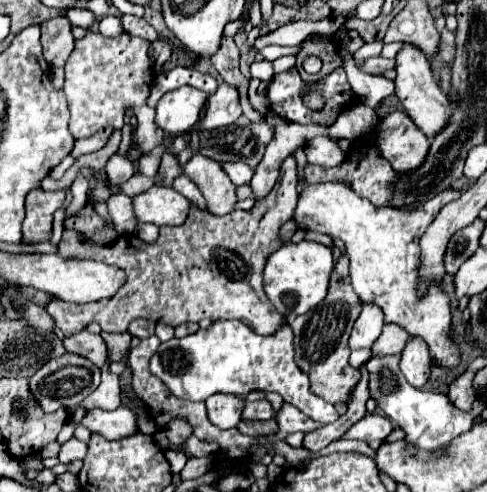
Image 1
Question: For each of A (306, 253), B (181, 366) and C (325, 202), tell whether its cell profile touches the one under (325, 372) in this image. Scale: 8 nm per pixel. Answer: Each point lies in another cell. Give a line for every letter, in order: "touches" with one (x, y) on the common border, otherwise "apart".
A: touches (321, 300)
B: touches (304, 371)
C: touches (350, 279)

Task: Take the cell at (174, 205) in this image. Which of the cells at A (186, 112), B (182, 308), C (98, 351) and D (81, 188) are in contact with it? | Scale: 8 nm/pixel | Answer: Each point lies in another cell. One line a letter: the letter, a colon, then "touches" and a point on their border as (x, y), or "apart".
A: apart
B: touches (181, 224)
C: apart
D: apart

